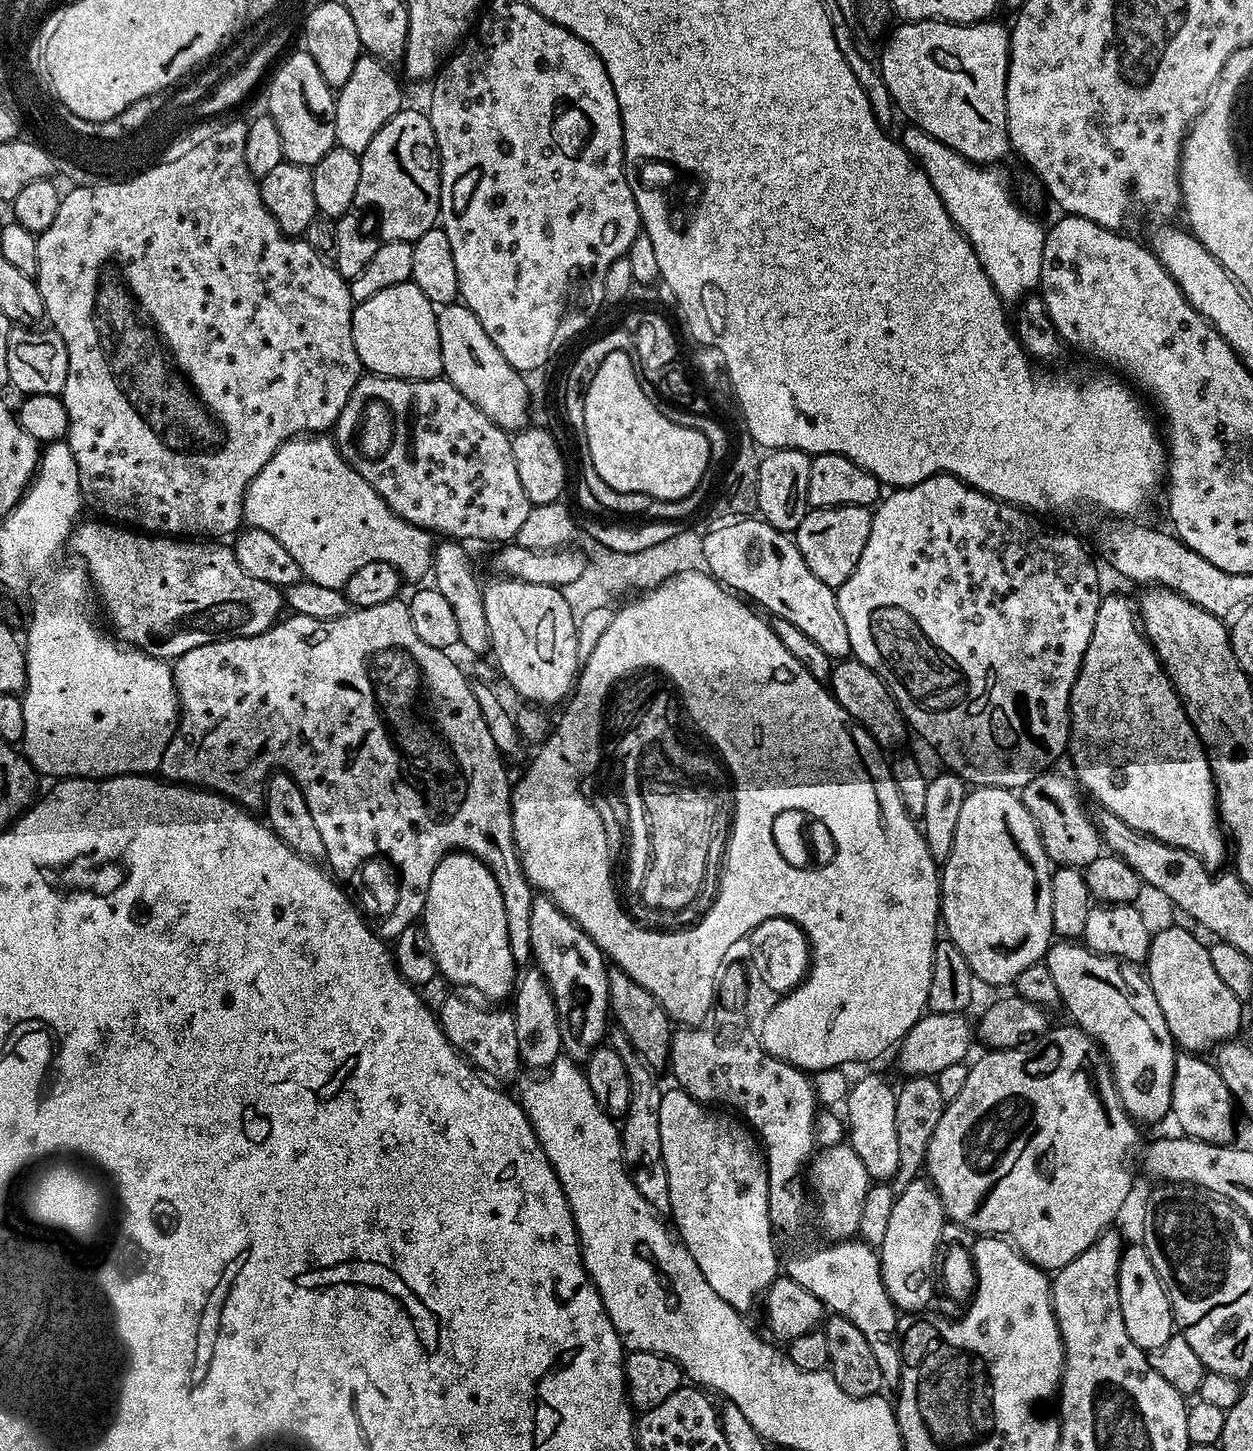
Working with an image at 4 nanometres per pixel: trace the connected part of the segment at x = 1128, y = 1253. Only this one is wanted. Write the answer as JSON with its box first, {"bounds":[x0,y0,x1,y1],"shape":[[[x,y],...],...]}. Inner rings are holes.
{"bounds":[1118,1242,1174,1353],"shape":[[[1136,1242],[1123,1249],[1118,1266],[1118,1302],[1122,1306],[1122,1322],[1126,1322],[1126,1334],[1145,1353],[1153,1352],[1166,1338],[1174,1335],[1172,1307],[1166,1290],[1154,1270],[1143,1243]]]}

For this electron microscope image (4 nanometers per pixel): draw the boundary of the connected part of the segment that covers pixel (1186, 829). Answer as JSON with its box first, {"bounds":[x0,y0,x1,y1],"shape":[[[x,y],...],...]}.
{"bounds":[1068,595,1226,869],"shape":[[[1105,595],[1101,599],[1094,618],[1094,628],[1090,634],[1090,642],[1086,646],[1084,661],[1072,687],[1072,701],[1068,704],[1068,710],[1070,713],[1070,756],[1072,752],[1072,764],[1076,767],[1077,777],[1075,776],[1075,779],[1078,781],[1079,787],[1085,793],[1088,791],[1101,804],[1099,807],[1103,811],[1112,812],[1118,818],[1122,818],[1122,822],[1126,822],[1126,826],[1150,834],[1155,840],[1161,840],[1175,848],[1193,852],[1203,864],[1208,865],[1209,869],[1219,869],[1216,867],[1224,860],[1224,840],[1226,844],[1226,836],[1218,827],[1217,815],[1213,812],[1213,809],[1211,812],[1208,808],[1208,796],[1210,800],[1208,753],[1200,742],[1200,735],[1194,730],[1194,726],[1184,713],[1184,708],[1180,705],[1180,695],[1176,692],[1176,687],[1168,679],[1167,674],[1164,673],[1160,659],[1156,657],[1155,650],[1148,643],[1148,638],[1144,635],[1137,617],[1134,615],[1133,605],[1132,608],[1128,605],[1126,597]]]}

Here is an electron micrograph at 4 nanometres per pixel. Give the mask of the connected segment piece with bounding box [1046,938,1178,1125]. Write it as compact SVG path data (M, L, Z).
M1068 938L1056 943L1049 947L1046 963L1050 970L1050 978L1054 978L1054 986L1060 995L1059 1003L1068 1007L1068 1012L1072 1015L1069 1016L1071 1023L1081 1028L1087 1036L1091 1036L1099 1047L1100 1044L1104 1047L1104 1052L1108 1055L1108 1064L1112 1067L1112 1080L1116 1083L1116 1096L1120 1099L1119 1107L1141 1125L1158 1123L1172 1110L1174 1062L1178 1054L1170 1030L1166 1026L1166 1018L1162 1018L1158 998L1154 998L1152 988L1141 973L1139 976L1138 973L1132 972L1127 976L1120 969L1122 964L1117 957L1093 952L1083 943L1073 942Z

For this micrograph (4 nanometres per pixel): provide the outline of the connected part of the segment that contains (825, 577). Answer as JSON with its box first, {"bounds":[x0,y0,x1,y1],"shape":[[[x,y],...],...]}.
{"bounds":[794,504,872,589],"shape":[[[839,504],[837,508],[814,508],[797,526],[794,539],[806,566],[814,570],[822,582],[832,589],[841,588],[854,574],[862,550],[866,550],[866,538],[870,538],[872,512],[862,504]]]}

